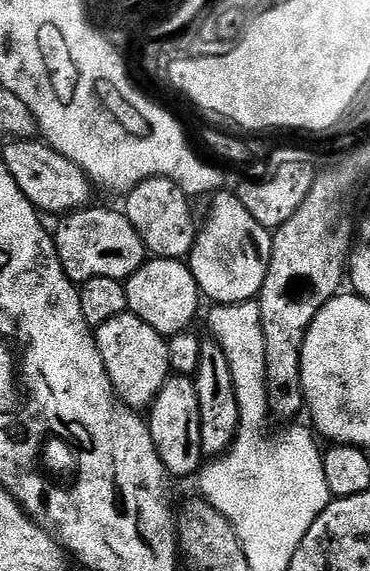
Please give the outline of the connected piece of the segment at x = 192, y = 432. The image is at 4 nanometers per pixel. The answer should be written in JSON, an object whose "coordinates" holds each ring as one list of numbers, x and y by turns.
{"coordinates":[[173,375,164,383,164,389,156,396,150,408,151,412,150,427,154,438,154,446,162,458,165,468,173,477,188,476,191,472,193,474,199,473,202,468,200,460,205,459,205,454,204,448,200,445,200,403,198,402,195,383,189,377]]}

